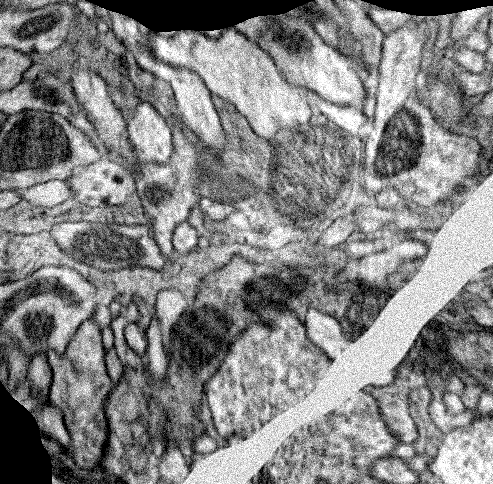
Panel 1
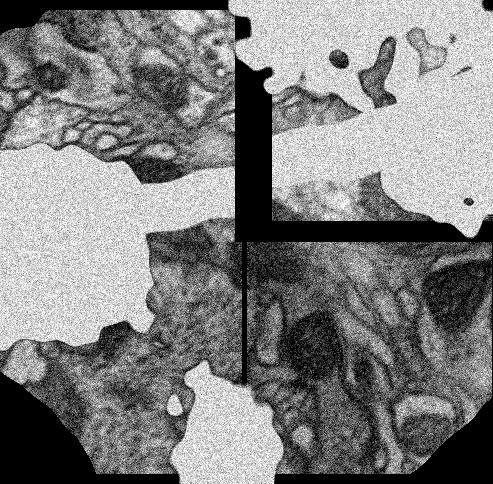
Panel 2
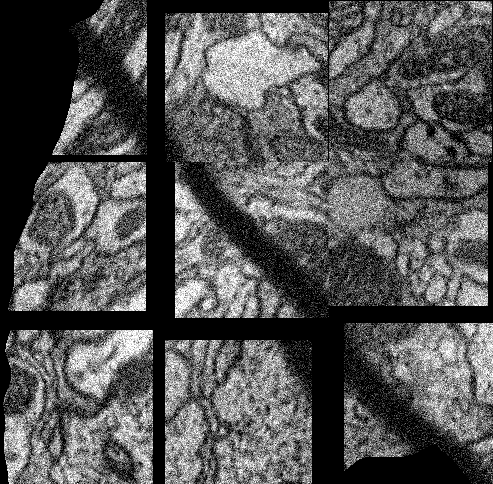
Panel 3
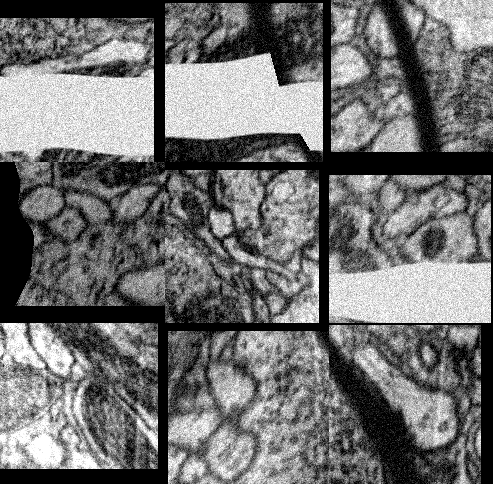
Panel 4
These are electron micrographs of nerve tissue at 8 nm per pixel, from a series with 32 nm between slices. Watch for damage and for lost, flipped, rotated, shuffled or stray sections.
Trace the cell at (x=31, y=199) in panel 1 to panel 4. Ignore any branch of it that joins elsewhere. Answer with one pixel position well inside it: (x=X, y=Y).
(x=136, y=201)

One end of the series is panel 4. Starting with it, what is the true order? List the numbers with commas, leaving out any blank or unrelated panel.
4, 3, 2, 1

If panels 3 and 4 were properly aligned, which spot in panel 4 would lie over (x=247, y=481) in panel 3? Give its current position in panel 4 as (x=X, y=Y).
(x=346, y=472)

